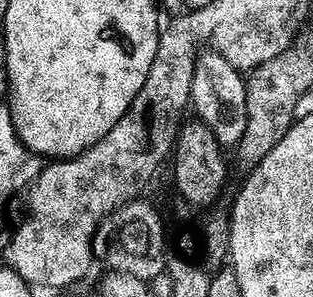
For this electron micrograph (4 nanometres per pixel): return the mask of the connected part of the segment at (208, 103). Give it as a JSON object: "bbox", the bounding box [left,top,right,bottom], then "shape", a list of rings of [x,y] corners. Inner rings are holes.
{"bbox":[190,48,246,147],"shape":[[[203,48],[194,60],[190,105],[198,112],[197,120],[210,128],[223,147],[237,146],[246,126],[246,81],[239,69],[212,48]]]}

